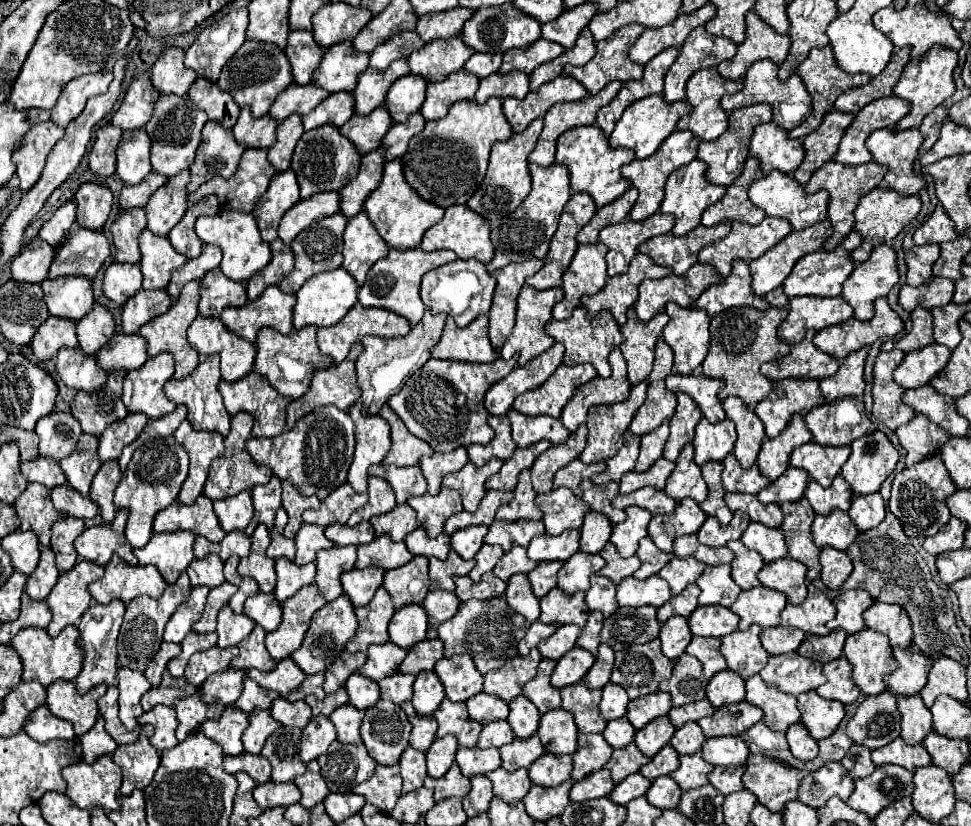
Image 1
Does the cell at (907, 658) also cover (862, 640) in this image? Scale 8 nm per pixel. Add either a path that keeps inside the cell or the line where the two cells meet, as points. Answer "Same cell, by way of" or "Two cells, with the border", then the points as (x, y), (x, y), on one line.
Two cells, with the border (888, 690), (887, 681), (889, 675), (892, 675), (893, 671), (897, 670), (898, 667), (897, 660), (892, 654), (892, 648)

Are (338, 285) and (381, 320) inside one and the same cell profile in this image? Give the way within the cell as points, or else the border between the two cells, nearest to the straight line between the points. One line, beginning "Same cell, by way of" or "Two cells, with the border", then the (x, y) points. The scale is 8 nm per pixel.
Two cells, with the border (318, 328), (337, 325), (358, 302)

